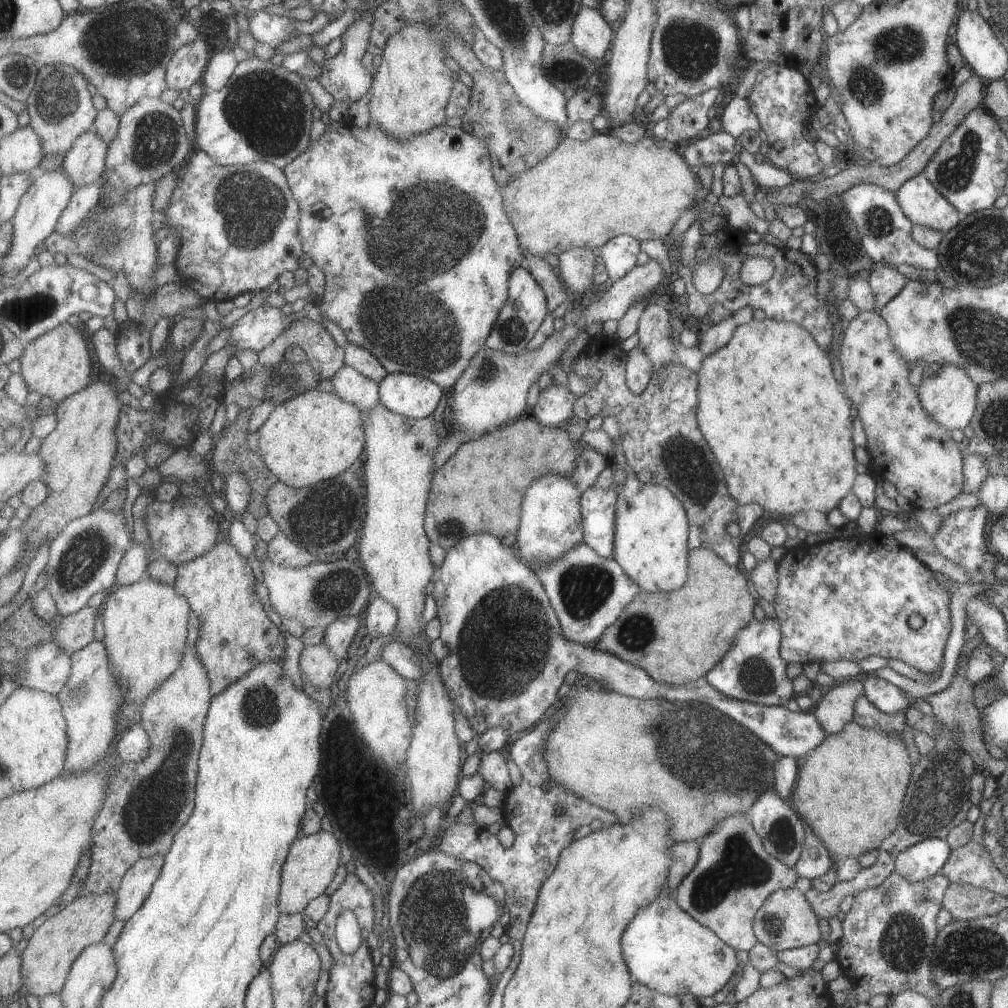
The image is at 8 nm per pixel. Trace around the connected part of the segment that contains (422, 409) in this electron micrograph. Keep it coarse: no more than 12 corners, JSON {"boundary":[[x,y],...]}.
{"boundary":[[390,373],[382,402],[408,418],[432,416],[445,388],[429,378]]}

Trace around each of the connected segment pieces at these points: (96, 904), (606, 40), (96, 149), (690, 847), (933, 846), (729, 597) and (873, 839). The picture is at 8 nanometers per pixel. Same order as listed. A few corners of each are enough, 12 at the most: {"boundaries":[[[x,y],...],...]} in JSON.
{"boundaries":[[[116,894],[78,896],[38,927],[24,980],[63,994],[74,963],[106,941]],[[598,8],[578,10],[572,40],[602,72],[612,30]],[[95,129],[63,167],[76,184],[103,183],[110,145]],[[700,841],[673,843],[670,898],[699,859]],[[923,840],[898,854],[895,873],[908,882],[940,873],[952,848]],[[688,554],[597,641],[656,682],[705,677],[754,605],[736,566]],[[849,721],[788,802],[833,859],[877,850],[913,771],[902,736]]]}

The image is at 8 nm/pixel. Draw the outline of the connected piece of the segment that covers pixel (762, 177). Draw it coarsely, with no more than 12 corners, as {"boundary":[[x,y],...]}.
{"boundary":[[744,149],[739,158],[761,189],[784,188],[794,178]]}

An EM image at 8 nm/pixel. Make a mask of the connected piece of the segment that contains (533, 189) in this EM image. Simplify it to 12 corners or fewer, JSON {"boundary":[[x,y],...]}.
{"boundary":[[648,135],[502,186],[524,254],[668,238],[703,187]]}

